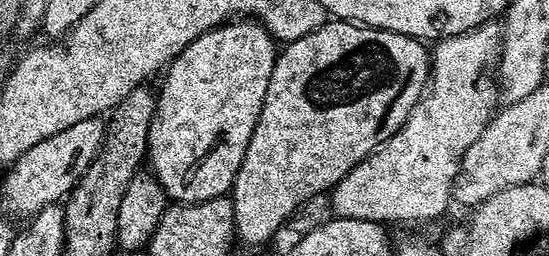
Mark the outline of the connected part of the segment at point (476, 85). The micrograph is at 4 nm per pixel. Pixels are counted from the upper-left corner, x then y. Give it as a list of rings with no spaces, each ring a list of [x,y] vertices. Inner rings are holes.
[[[492,21],[483,23],[477,29],[466,31],[460,35],[454,35],[448,39],[440,39],[434,44],[431,51],[431,75],[427,78],[427,83],[423,87],[423,95],[417,101],[417,105],[409,113],[409,117],[405,121],[405,125],[401,125],[401,129],[397,133],[393,133],[393,137],[389,137],[383,144],[379,146],[371,155],[366,155],[361,162],[356,165],[345,177],[341,177],[341,181],[336,187],[331,188],[329,194],[331,197],[331,210],[340,219],[374,219],[376,221],[388,221],[387,219],[435,219],[438,215],[443,215],[447,211],[447,206],[452,206],[453,192],[455,190],[455,178],[459,172],[461,161],[465,157],[465,153],[471,145],[479,137],[481,133],[485,133],[485,129],[491,120],[495,117],[495,112],[501,103],[501,91],[497,86],[496,80],[491,79],[487,74],[496,70],[499,61],[499,51],[503,47],[503,30],[498,22]]]

